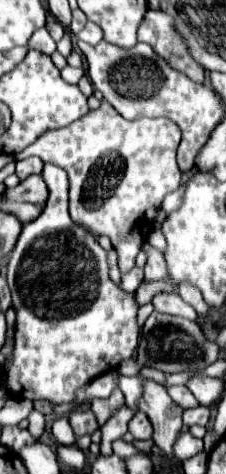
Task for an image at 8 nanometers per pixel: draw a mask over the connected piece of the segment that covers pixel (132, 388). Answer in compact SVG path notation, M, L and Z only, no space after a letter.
M123 376L123 380L119 382L119 388L125 394L125 406L133 412L137 410L139 396L143 396L143 386L139 386L139 384L143 384L141 376L131 376L131 378Z

